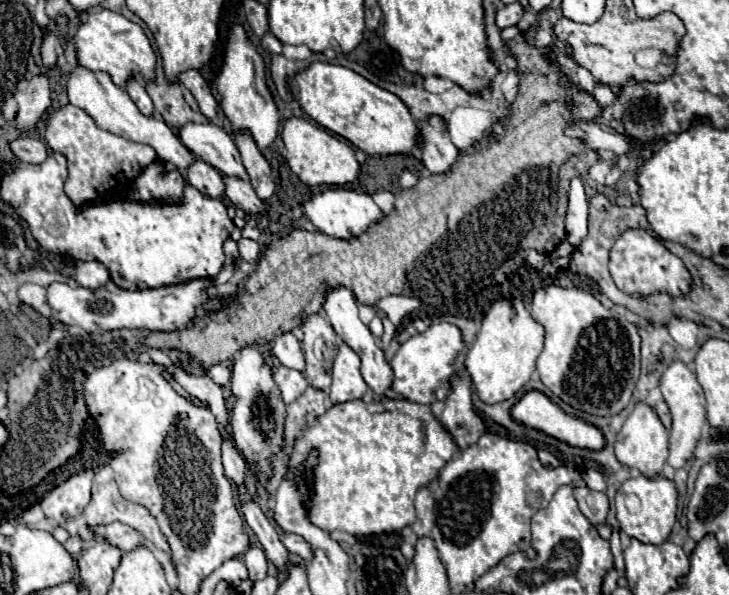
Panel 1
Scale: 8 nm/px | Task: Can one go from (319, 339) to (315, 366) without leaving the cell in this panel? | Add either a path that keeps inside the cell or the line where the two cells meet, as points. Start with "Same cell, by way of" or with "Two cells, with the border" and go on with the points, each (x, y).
Same cell, by way of (318, 354)

